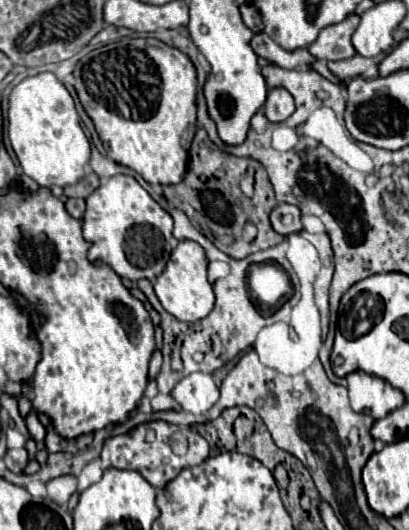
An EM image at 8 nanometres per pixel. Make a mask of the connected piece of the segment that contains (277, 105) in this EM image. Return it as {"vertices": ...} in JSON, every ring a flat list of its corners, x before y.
{"vertices":[[283,87,269,89,267,101,265,101,265,105,263,105,263,111,265,111,265,117,267,117,271,123,285,121,285,119,295,111,293,97,291,97,289,91,285,91]]}

